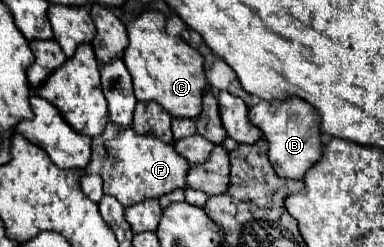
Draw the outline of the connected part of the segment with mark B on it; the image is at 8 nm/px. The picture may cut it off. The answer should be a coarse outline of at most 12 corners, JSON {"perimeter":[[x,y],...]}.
{"perimeter":[[301,98],[263,100],[249,120],[279,176],[321,158],[321,118]]}

